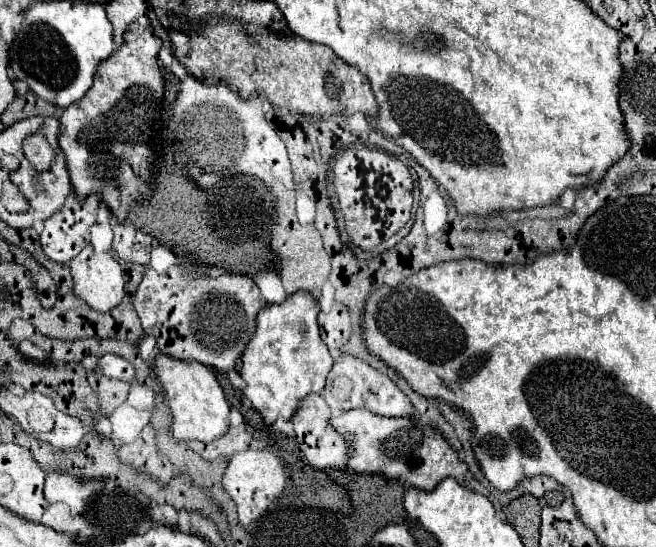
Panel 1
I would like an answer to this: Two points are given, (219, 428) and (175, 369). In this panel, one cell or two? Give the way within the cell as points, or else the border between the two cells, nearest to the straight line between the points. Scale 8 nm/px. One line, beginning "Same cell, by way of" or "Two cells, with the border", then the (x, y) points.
Same cell, by way of (199, 411)

